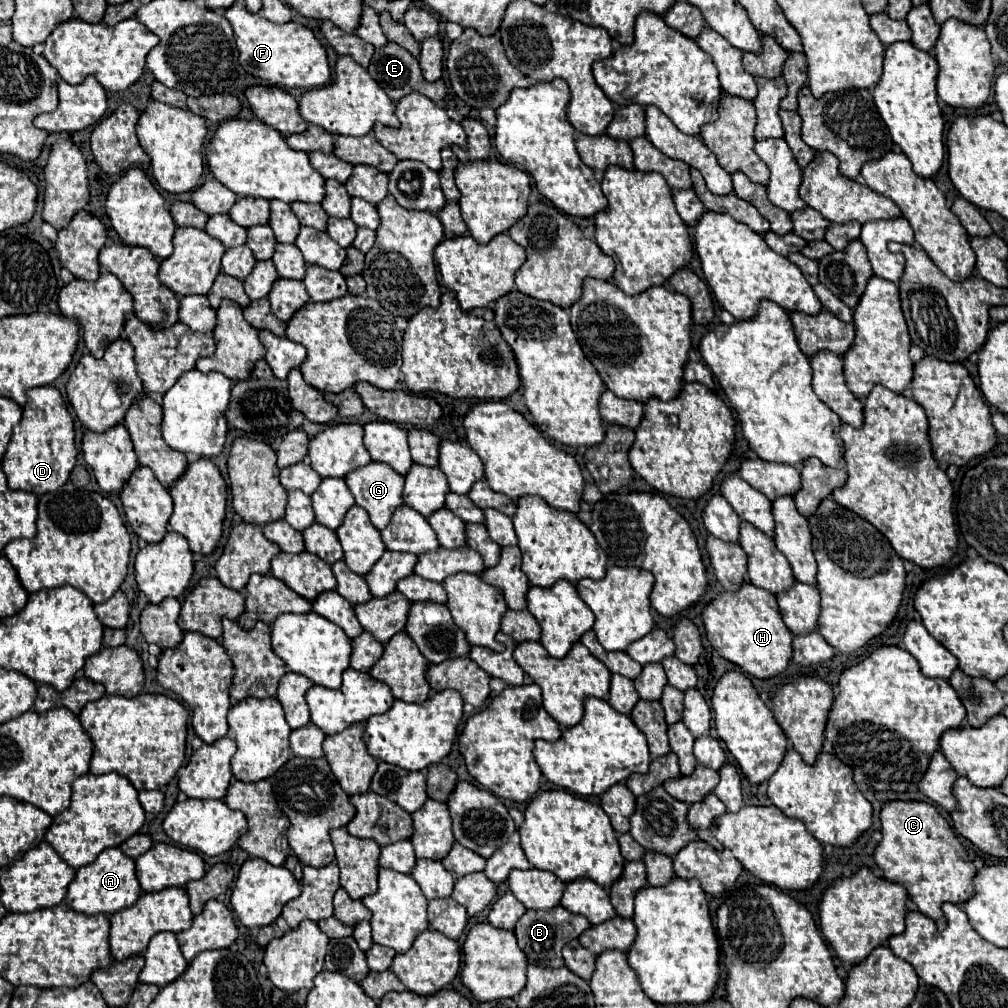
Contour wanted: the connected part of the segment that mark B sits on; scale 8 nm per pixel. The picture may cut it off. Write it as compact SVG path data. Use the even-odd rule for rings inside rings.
M556 906L556 908L550 908L550 910L544 910L544 912L532 912L532 910L526 910L526 914L518 920L516 928L514 928L514 934L518 938L518 944L522 948L522 952L526 954L526 958L534 964L540 964L540 966L550 966L550 968L560 968L564 964L562 960L562 948L578 938L586 928L590 928L590 922L586 920L586 916L580 916L580 914L572 914L568 912L564 906Z

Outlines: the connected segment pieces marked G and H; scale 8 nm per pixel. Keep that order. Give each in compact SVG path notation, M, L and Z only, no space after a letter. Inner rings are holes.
M372 462L364 468L356 468L356 472L350 472L344 480L356 504L368 512L370 522L378 530L384 530L392 512L404 504L404 476L382 462Z
M750 582L740 584L736 592L720 590L716 598L704 606L700 616L712 648L722 658L738 664L746 674L756 678L770 678L784 672L788 666L794 634L782 622L776 596L772 592L756 588Z

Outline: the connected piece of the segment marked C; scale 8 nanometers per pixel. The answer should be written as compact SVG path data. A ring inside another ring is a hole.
M890 800L880 810L882 840L874 848L874 862L884 872L884 878L896 882L908 890L908 896L918 910L938 922L944 928L942 902L962 904L972 896L972 878L976 874L974 864L958 840L954 828L938 814L938 810L920 800Z

